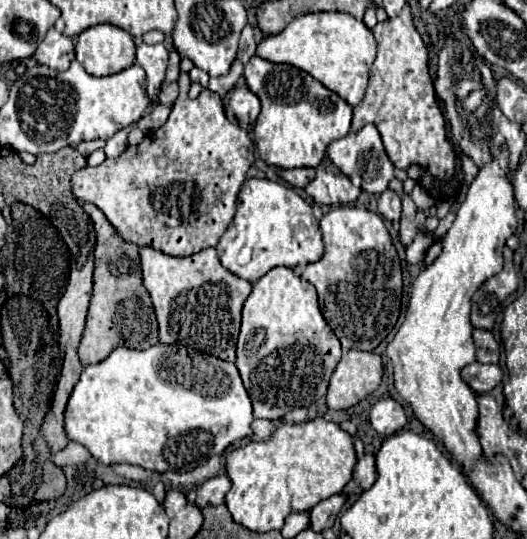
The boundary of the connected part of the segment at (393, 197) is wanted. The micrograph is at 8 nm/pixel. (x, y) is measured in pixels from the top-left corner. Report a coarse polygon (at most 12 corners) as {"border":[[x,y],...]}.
{"border":[[381,193],[379,213],[387,221],[401,219],[401,199]]}

